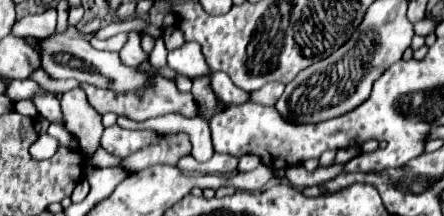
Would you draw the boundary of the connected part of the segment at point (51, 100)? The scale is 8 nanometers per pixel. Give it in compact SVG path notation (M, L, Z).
M44 92L40 96L36 96L32 100L38 108L38 114L42 118L46 118L48 122L58 122L58 124L64 124L64 118L62 118L62 110L60 110L60 102L56 98L56 94L52 92Z

